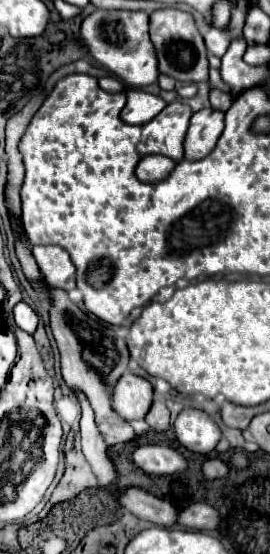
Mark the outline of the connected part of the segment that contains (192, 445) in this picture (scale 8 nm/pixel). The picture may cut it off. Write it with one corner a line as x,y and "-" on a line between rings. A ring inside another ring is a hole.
187,407
177,415
175,435
189,451
209,455
221,439
221,429
207,413

